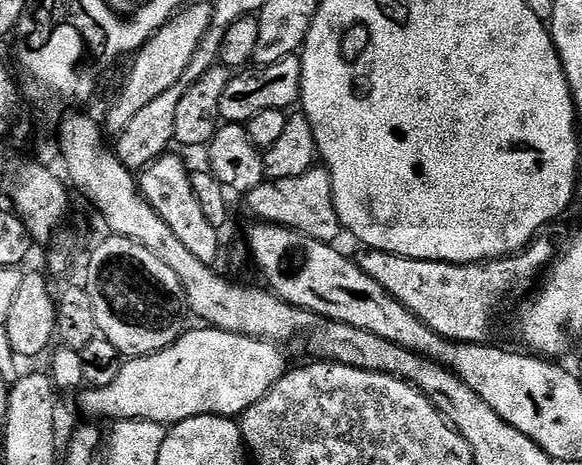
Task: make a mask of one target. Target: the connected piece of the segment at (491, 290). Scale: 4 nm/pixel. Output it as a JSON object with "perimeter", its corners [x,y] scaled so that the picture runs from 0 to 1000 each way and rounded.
{"perimeter":[[[926,503],[904,527],[899,540],[881,551],[866,551],[852,559],[821,559],[816,568],[771,568],[747,559],[716,559],[684,551],[679,542],[641,538],[622,538],[622,544],[612,551],[612,563],[625,581],[625,589],[632,589],[646,606],[653,606],[653,615],[660,615],[660,624],[667,624],[667,632],[674,632],[674,641],[680,641],[701,667],[708,667],[708,675],[715,675],[715,684],[727,688],[749,718],[771,731],[785,731],[789,740],[832,740],[844,729],[842,712],[849,705],[849,686],[854,684],[863,652],[881,628],[907,626],[905,630],[909,630],[954,551],[955,533],[952,542],[950,520],[938,510],[938,503]]]}

